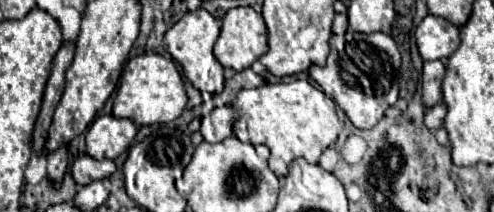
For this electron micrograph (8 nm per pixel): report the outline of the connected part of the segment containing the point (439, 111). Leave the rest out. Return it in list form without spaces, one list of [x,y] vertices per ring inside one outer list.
[[[438,104],[430,110],[426,110],[426,116],[424,116],[424,124],[430,128],[430,130],[438,130],[442,124],[444,124],[444,116],[446,116],[446,104]]]

